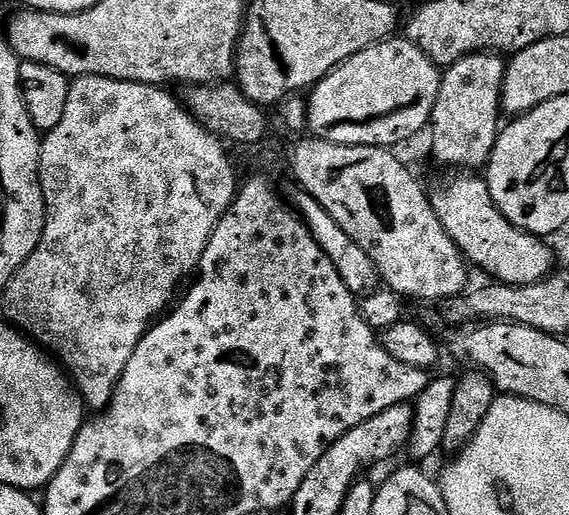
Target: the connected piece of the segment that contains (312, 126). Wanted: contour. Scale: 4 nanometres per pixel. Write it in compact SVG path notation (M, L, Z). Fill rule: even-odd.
M388 38L353 54L310 89L311 97L305 100L307 128L316 137L335 144L394 149L394 144L413 139L422 128L424 131L430 125L440 79L440 65L433 63L413 41Z

